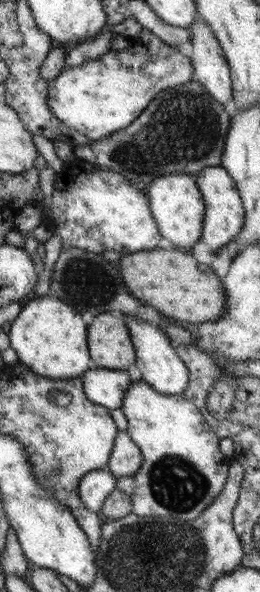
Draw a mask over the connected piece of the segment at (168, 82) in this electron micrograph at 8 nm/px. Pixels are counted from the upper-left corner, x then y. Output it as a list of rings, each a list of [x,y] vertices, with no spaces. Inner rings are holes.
[[[142,28],[140,35],[129,38],[129,41],[130,48],[111,48],[100,58],[85,62],[82,66],[68,66],[62,69],[54,80],[47,82],[47,105],[55,118],[82,136],[97,141],[128,127],[148,108],[149,102],[154,100],[159,92],[191,81],[193,63],[180,53],[178,47],[162,41],[147,28]]]

